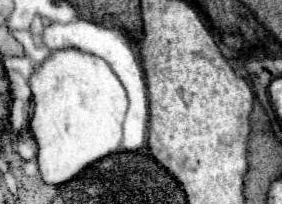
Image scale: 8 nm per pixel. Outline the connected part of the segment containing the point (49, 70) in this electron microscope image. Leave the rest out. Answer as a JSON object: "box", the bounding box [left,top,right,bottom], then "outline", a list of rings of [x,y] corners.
{"box":[30,49,128,185],"outline":[[[78,49],[54,51],[32,75],[30,87],[32,87],[32,103],[34,103],[30,131],[38,143],[38,165],[40,165],[40,175],[46,183],[62,185],[74,179],[88,165],[104,159],[106,155],[120,151],[122,123],[128,109],[128,97],[122,83],[118,81],[118,77],[114,75],[114,71],[106,61],[102,61],[96,55],[82,53]]]}

